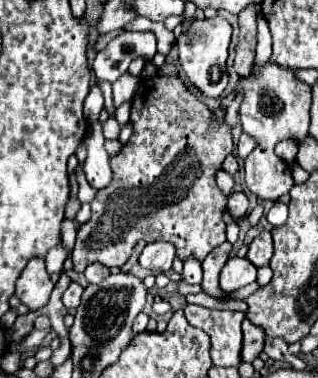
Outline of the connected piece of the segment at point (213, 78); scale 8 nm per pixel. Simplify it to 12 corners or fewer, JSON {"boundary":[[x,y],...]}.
{"boundary":[[193,20],[177,38],[179,62],[209,98],[227,88],[233,28]]}

